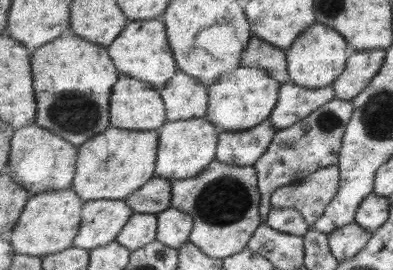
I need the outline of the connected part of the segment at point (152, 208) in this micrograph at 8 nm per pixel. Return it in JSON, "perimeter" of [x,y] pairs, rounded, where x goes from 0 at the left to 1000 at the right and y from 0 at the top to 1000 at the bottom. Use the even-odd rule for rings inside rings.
{"perimeter":[[[402,648],[318,737],[344,789],[402,793],[435,767],[440,667]]]}

